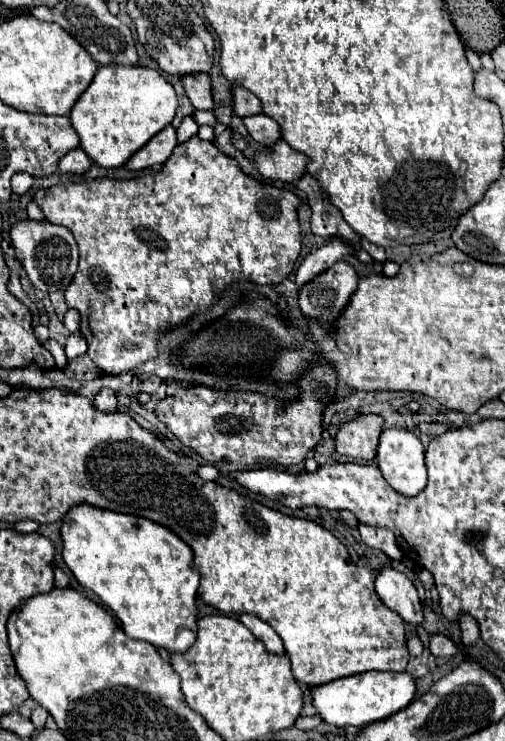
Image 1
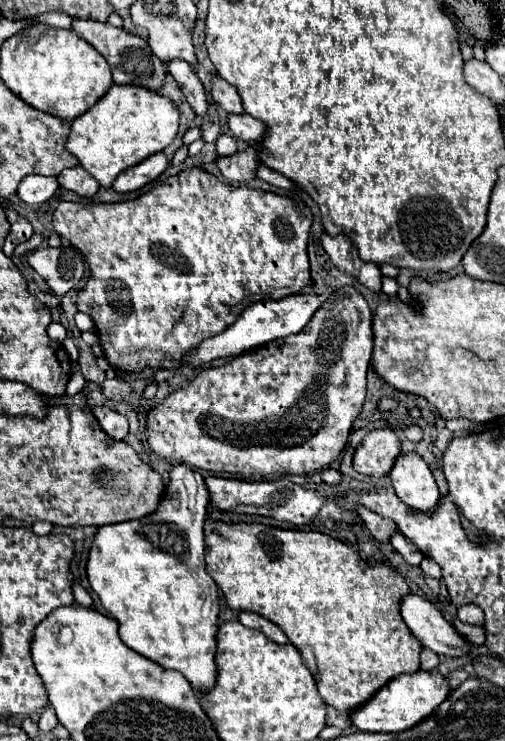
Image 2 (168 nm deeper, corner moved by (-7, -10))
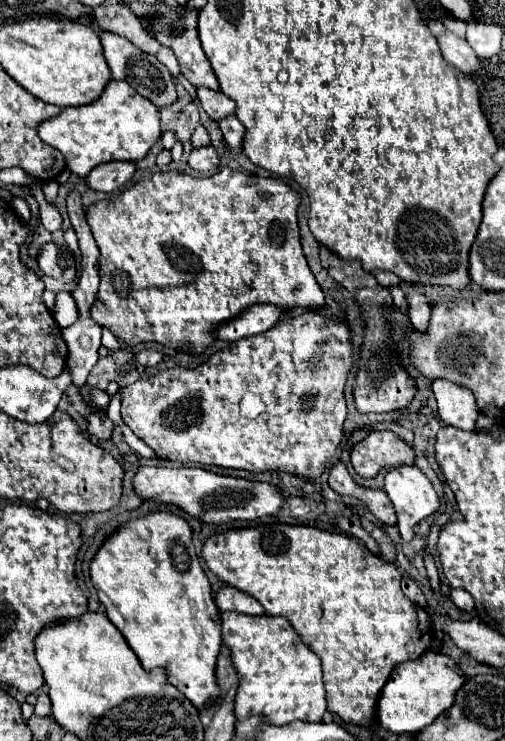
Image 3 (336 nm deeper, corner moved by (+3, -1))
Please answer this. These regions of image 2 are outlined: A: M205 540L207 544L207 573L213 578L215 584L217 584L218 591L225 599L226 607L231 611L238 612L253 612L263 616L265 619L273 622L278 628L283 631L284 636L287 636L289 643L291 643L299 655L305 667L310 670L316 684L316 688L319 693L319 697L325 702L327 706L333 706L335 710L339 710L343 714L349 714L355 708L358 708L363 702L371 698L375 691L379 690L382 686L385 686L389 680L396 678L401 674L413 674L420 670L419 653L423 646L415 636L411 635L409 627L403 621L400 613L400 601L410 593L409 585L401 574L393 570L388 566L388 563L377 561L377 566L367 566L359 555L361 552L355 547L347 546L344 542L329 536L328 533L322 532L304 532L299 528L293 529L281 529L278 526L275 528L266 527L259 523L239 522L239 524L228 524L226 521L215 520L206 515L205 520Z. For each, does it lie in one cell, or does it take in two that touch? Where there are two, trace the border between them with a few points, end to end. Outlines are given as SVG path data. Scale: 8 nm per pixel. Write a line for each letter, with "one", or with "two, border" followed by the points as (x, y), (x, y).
A: one

